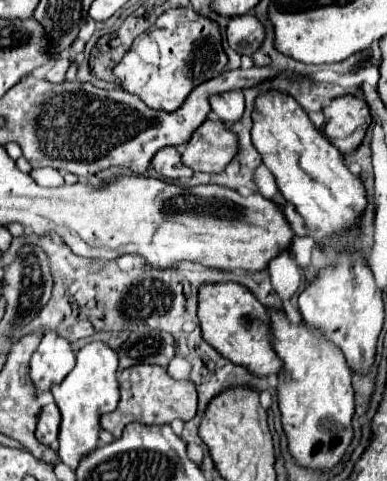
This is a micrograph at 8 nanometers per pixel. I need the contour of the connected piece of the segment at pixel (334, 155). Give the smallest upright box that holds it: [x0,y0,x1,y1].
[251,91,367,243]

